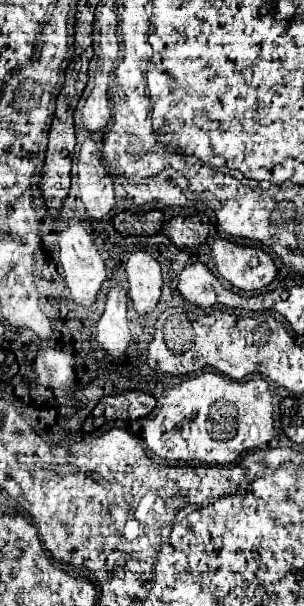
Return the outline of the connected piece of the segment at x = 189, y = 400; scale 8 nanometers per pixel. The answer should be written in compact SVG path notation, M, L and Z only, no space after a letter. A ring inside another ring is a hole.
M205 369L199 373L189 375L187 379L181 379L175 387L171 387L159 401L157 407L143 419L141 427L139 421L127 425L127 429L135 429L133 433L141 437L143 445L163 459L171 461L205 461L215 465L229 465L237 461L241 455L253 451L253 449L269 449L271 441L275 439L273 433L273 403L271 403L271 391L265 379L231 379L223 377L215 369ZM161 439L161 445L155 445L153 441Z

